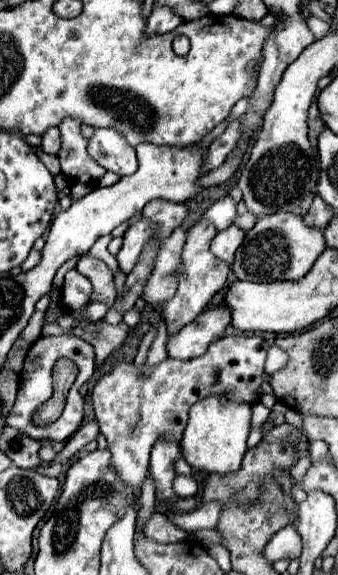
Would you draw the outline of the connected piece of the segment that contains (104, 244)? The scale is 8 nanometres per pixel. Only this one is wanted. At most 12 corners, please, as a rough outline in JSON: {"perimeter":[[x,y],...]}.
{"perimeter":[[100,236],[90,248],[90,256],[106,262],[118,272],[116,258],[108,252],[112,236]]}

